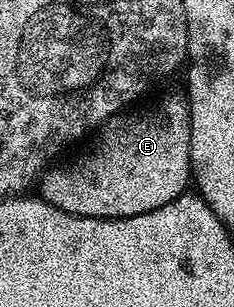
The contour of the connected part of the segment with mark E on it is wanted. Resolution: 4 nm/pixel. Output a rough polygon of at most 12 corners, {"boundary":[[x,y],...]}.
{"boundary":[[184,99],[118,114],[40,177],[67,214],[118,220],[191,184]]}

